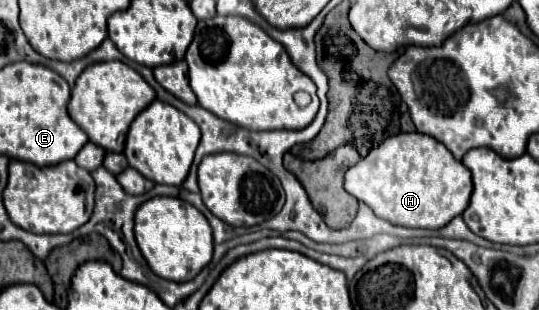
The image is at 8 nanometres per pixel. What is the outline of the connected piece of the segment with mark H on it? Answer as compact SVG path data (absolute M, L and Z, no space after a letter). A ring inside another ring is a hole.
M415 131L387 137L359 159L357 165L349 167L345 173L345 189L389 223L439 229L465 211L473 183L467 167L457 161L441 141Z

